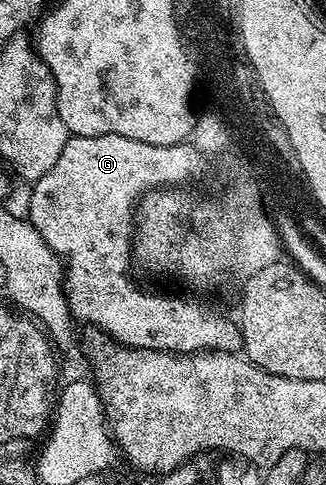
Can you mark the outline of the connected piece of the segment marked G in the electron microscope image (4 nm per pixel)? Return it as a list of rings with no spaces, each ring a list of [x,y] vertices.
[[[72,135],[66,141],[62,149],[62,157],[58,157],[58,162],[54,164],[54,169],[46,173],[42,178],[35,180],[31,184],[32,196],[30,197],[30,215],[28,222],[42,233],[46,245],[64,264],[64,294],[69,301],[71,308],[75,308],[75,316],[78,324],[93,323],[97,332],[103,333],[107,338],[117,342],[122,347],[137,347],[138,349],[148,349],[150,351],[170,351],[177,355],[195,355],[202,351],[235,351],[241,350],[240,328],[235,318],[227,319],[220,311],[212,311],[196,299],[183,299],[180,295],[151,295],[148,291],[136,287],[134,280],[128,276],[128,270],[134,262],[134,216],[138,211],[138,204],[149,191],[159,189],[165,185],[174,185],[177,179],[187,178],[193,175],[200,167],[200,157],[196,151],[188,150],[179,143],[174,145],[146,145],[146,141],[130,141],[130,137],[118,137],[117,135],[99,135],[98,137],[82,137]]]

